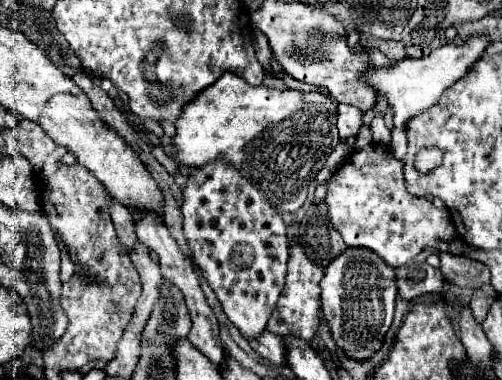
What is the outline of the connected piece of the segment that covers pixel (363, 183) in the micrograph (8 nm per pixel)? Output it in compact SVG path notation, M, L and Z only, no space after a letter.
M371 144L349 154L331 178L325 202L329 206L329 220L341 232L347 246L371 248L393 268L407 264L423 248L431 248L431 242L451 242L455 238L451 214L445 208L439 210L427 198L407 192L403 162L391 154L389 146Z

